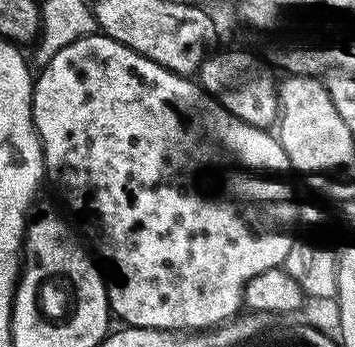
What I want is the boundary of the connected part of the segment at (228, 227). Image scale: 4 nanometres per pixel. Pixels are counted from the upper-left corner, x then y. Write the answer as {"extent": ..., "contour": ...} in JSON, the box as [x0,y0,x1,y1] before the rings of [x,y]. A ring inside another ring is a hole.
{"extent":[32,35,296,331],"contour":[[[105,35],[76,39],[57,51],[50,62],[41,66],[40,72],[42,74],[34,77],[32,115],[42,144],[44,173],[49,184],[51,181],[58,188],[58,193],[66,200],[67,207],[82,216],[87,231],[94,236],[94,245],[99,253],[97,256],[100,261],[102,256],[101,264],[108,270],[106,294],[110,300],[111,314],[117,320],[119,317],[123,326],[187,331],[212,329],[215,325],[229,321],[231,317],[239,316],[243,308],[244,287],[252,278],[260,275],[260,271],[285,266],[288,251],[296,240],[295,234],[290,234],[294,221],[296,225],[294,193],[286,182],[286,173],[291,172],[290,160],[277,136],[273,132],[252,127],[236,119],[236,115],[228,112],[201,84],[195,83],[189,76],[168,71],[160,67],[160,63],[132,51],[124,43],[116,43],[116,39]]]}

